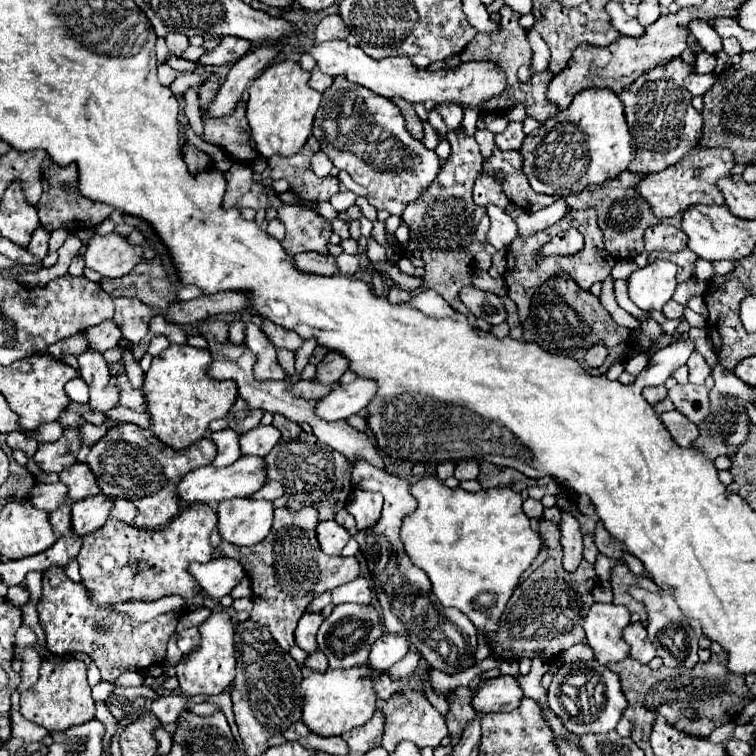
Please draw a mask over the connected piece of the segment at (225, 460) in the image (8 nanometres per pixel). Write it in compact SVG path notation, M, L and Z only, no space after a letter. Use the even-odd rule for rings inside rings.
M230 428L210 432L208 438L216 444L218 456L214 458L214 466L228 466L240 458L240 446L238 446L238 434Z

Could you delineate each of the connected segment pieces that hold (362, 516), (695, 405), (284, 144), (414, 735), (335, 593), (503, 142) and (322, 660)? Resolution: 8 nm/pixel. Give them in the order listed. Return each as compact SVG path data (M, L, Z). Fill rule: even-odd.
M354 490L346 504L346 510L354 516L358 530L366 530L374 526L382 514L382 494Z
M678 384L676 388L668 390L668 398L674 402L674 408L684 416L688 416L694 424L702 424L710 414L710 400L706 386Z
M284 60L270 64L250 86L248 110L246 118L252 130L252 138L256 142L256 150L270 158L274 154L294 156L306 144L308 136L312 134L314 114L322 100L322 94L308 86L310 72L304 72L298 62Z
M406 694L406 698L390 698L390 702L382 704L382 712L386 714L386 726L384 726L382 746L388 752L394 752L394 748L402 740L410 740L418 748L424 748L424 746L436 748L436 746L440 746L442 738L448 736L446 718L426 698L422 698L422 694Z
M356 576L354 580L332 590L332 604L338 604L338 602L370 604L370 600L372 600L372 588L364 576Z
M510 122L502 134L496 134L496 146L504 152L520 150L526 134L522 132L522 122Z
M316 650L316 652L310 652L306 662L304 662L306 668L314 670L314 672L326 672L328 670L328 662L326 662L326 656L322 654L322 650Z

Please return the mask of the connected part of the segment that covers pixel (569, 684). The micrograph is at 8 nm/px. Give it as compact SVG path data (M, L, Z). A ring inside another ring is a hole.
M592 660L588 664L578 662L560 668L548 688L548 706L566 722L568 730L574 730L574 734L608 734L616 728L626 708L626 698L620 690L620 678Z

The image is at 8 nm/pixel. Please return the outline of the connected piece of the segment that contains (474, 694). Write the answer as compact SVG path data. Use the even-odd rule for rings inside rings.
M498 676L480 682L476 690L470 690L470 704L476 712L512 712L522 702L522 690L512 676Z

